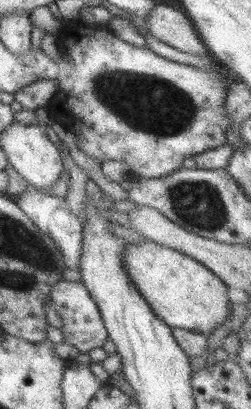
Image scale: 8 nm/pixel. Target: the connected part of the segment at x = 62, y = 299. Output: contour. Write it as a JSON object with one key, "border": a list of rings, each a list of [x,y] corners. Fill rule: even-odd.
{"border":[[[59,280],[51,290],[51,301],[61,320],[60,332],[64,343],[74,346],[79,353],[87,353],[92,348],[100,348],[106,342],[107,331],[103,326],[98,307],[81,280],[76,282]]]}

